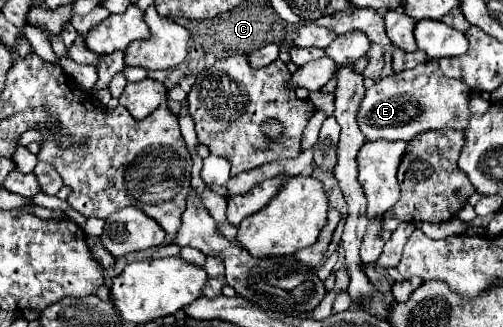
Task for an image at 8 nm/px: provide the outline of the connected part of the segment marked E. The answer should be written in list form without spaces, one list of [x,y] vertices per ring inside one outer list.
[[[436,61],[418,65],[408,71],[392,73],[390,77],[378,79],[364,95],[356,123],[366,141],[410,141],[422,131],[430,129],[466,129],[470,119],[468,109],[468,87],[460,79],[448,79]]]

